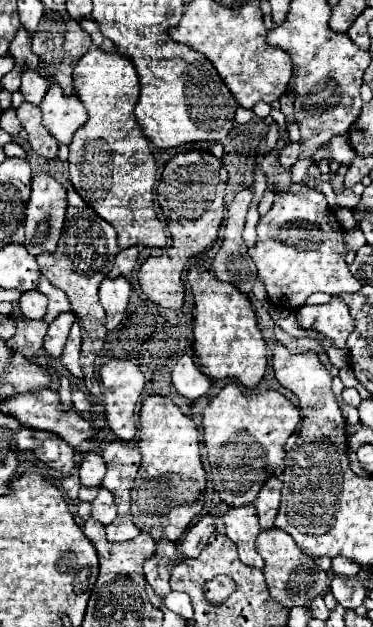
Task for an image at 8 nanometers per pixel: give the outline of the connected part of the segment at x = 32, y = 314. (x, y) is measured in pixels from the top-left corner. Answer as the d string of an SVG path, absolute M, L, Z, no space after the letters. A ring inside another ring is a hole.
M28 290L28 292L22 292L20 296L20 310L22 314L28 318L28 320L42 320L44 314L46 314L46 296L38 290Z

